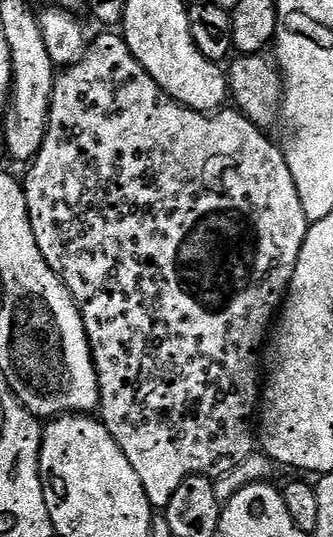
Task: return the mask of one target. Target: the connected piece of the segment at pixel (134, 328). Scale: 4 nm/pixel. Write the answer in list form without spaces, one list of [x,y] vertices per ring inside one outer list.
[[[104,31],[101,33],[104,33],[101,37],[96,37],[93,41],[91,38],[87,42],[80,60],[67,66],[57,76],[52,92],[52,102],[48,108],[46,135],[42,139],[42,147],[27,166],[27,169],[29,168],[28,174],[22,177],[22,184],[26,195],[30,227],[34,231],[38,251],[42,251],[42,259],[46,259],[46,263],[50,263],[52,270],[63,279],[64,286],[72,292],[72,298],[80,306],[80,314],[88,332],[88,342],[92,344],[92,355],[96,363],[96,374],[100,384],[99,420],[104,422],[104,426],[108,428],[110,435],[118,443],[122,455],[126,455],[126,459],[130,459],[130,467],[134,467],[134,471],[138,471],[138,479],[142,479],[142,491],[146,491],[146,499],[152,504],[153,510],[163,511],[167,509],[174,491],[178,491],[178,487],[182,487],[182,483],[187,477],[217,479],[224,473],[230,472],[232,468],[238,467],[257,448],[258,437],[254,432],[254,418],[257,416],[258,406],[262,400],[262,354],[266,349],[266,338],[277,320],[278,310],[283,306],[288,285],[294,279],[294,271],[298,267],[298,255],[302,251],[302,243],[308,234],[310,222],[306,219],[306,211],[302,211],[302,199],[298,199],[298,187],[294,187],[294,175],[290,175],[285,150],[281,146],[279,149],[268,138],[269,134],[265,130],[250,119],[246,119],[243,113],[235,107],[225,107],[215,113],[199,113],[193,109],[187,109],[185,105],[180,105],[162,87],[158,87],[158,83],[146,71],[146,67],[142,67],[142,63],[130,51],[130,47],[124,42],[123,36],[119,32]]]

